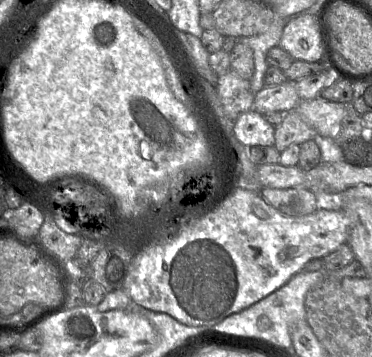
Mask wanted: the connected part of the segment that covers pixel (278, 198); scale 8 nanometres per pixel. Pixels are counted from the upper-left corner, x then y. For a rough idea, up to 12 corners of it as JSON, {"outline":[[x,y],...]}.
{"outline":[[306,187],[262,188],[267,203],[287,216],[317,209]]}

